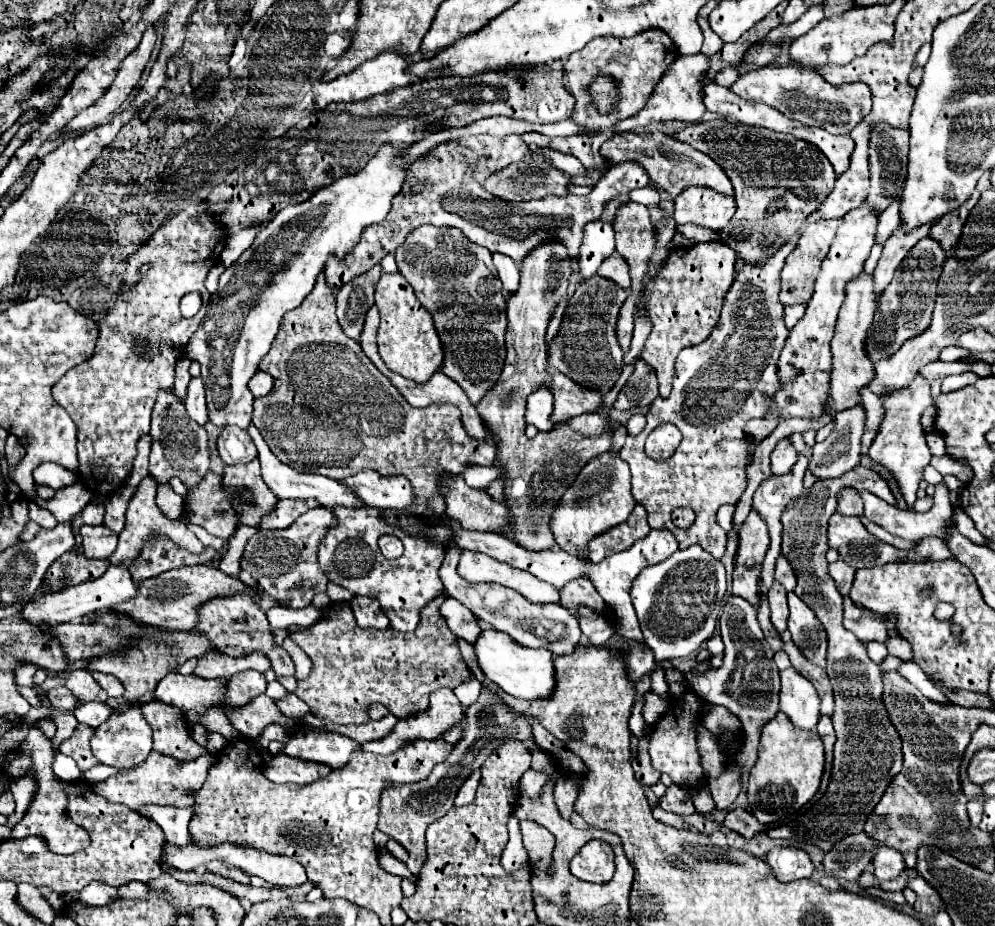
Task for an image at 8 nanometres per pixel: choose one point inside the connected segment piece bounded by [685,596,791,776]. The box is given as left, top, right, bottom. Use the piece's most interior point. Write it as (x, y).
(747, 684)

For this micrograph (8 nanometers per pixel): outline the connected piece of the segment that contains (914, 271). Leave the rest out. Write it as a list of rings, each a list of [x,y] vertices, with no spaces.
[[[923,238],[919,240],[905,260],[899,264],[889,288],[881,294],[883,312],[877,312],[877,324],[873,332],[869,332],[869,356],[879,360],[881,354],[895,354],[907,340],[923,334],[931,324],[931,314],[937,298],[937,282],[941,276],[941,264],[945,260],[945,252],[935,240]]]

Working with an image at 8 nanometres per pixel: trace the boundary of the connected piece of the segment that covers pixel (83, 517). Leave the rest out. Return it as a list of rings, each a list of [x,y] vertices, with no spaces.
[[[91,500],[81,512],[79,516],[75,516],[71,520],[73,528],[79,530],[83,524],[91,524],[91,526],[97,526],[97,524],[103,524],[103,516],[105,516],[105,506],[103,504],[97,504],[95,500]]]

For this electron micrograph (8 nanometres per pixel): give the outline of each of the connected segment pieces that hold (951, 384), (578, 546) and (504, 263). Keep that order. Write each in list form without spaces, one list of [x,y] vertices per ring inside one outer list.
[[[965,372],[965,374],[959,374],[959,376],[947,376],[943,380],[941,390],[943,392],[955,392],[955,390],[961,390],[961,388],[973,384],[975,380],[979,380],[979,376],[977,374],[971,374],[971,372]]]
[[[605,452],[597,460],[591,460],[571,484],[571,488],[561,496],[559,504],[551,516],[551,532],[555,536],[555,544],[575,556],[589,556],[589,542],[613,526],[625,522],[635,506],[631,496],[631,474],[629,466],[615,452]]]
[[[493,254],[493,262],[497,266],[497,272],[499,272],[499,278],[503,280],[503,288],[507,294],[511,292],[517,292],[519,288],[519,266],[509,260],[507,256],[501,256],[501,254]]]

